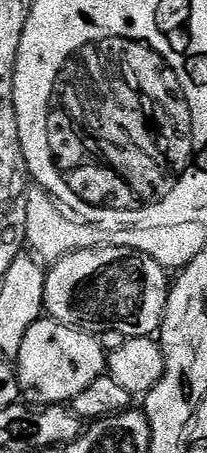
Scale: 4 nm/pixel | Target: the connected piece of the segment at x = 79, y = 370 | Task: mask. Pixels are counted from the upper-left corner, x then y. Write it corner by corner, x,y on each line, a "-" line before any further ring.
50,317
41,318
25,333
17,356
22,398
31,405
70,404
77,393
85,393
85,389
106,372
107,357
108,352
94,334
61,325

